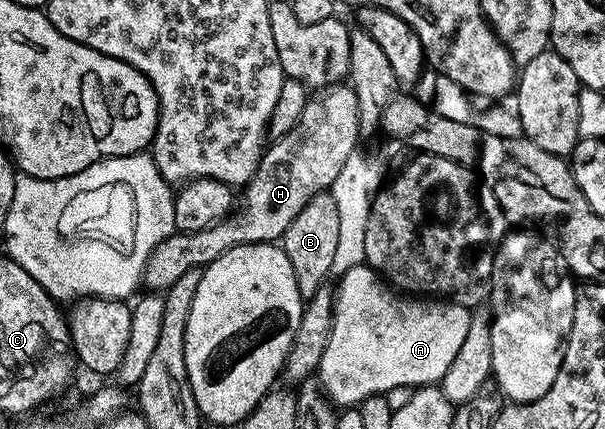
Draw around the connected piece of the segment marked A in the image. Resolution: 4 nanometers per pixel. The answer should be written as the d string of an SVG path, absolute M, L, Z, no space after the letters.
M364 264L350 268L338 278L332 304L330 340L322 352L318 381L328 401L337 408L356 408L372 394L386 396L394 388L419 388L439 384L446 376L466 332L470 328L473 311L469 307L435 296L409 296L393 288L371 266Z

